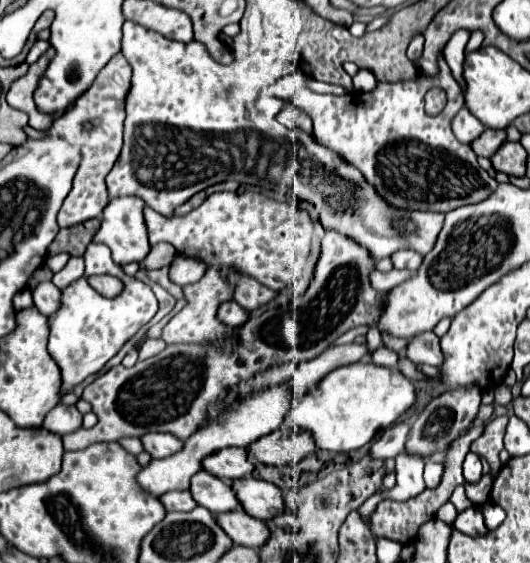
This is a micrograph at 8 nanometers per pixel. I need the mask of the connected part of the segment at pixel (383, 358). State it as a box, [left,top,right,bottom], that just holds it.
[370,348,398,368]

